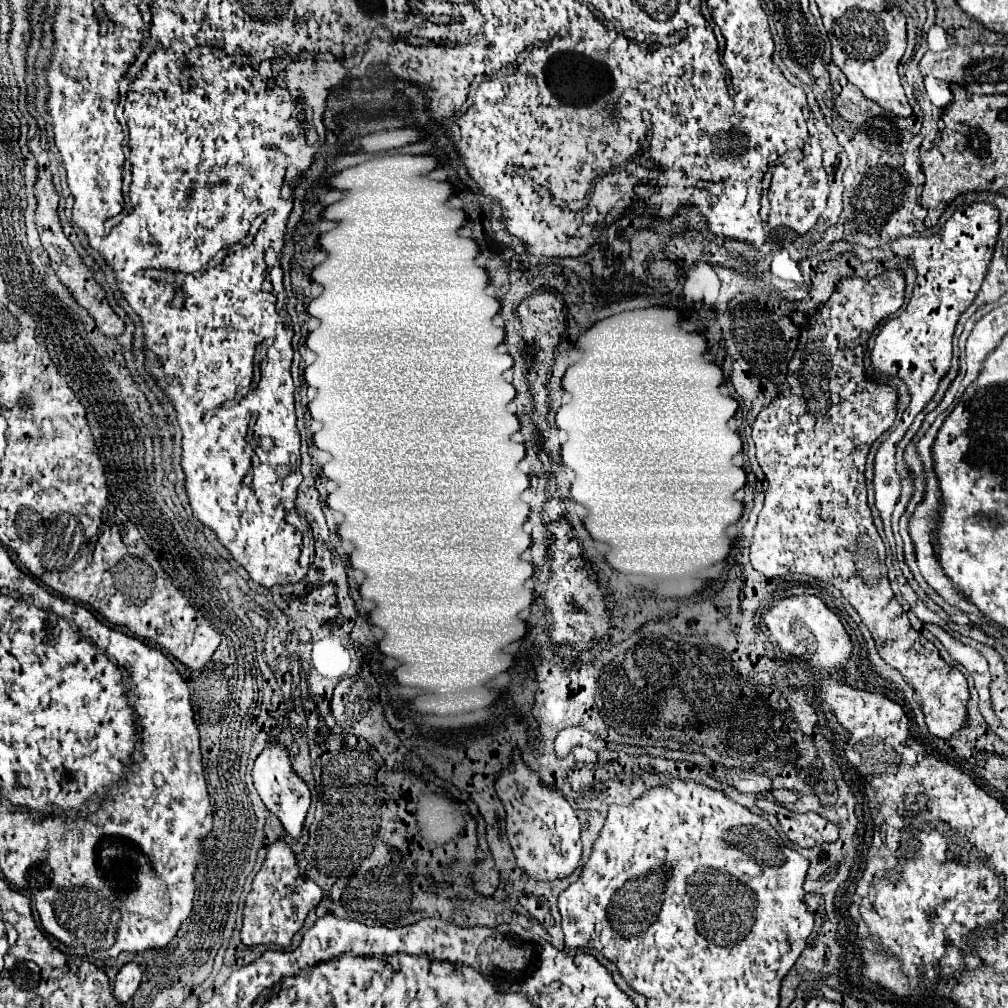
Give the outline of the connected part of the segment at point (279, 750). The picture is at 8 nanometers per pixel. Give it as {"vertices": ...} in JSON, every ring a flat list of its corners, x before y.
{"vertices":[[270,737,266,741,266,747,262,749,262,753,256,757,252,777,254,777,254,787,260,793,264,805,274,815,278,815,278,819,284,825,284,831,288,835,292,835,294,839,298,839,302,835,302,823,304,823,304,817,310,807,310,789,304,783,304,779,298,777,298,773,292,769,288,751,276,737]]}

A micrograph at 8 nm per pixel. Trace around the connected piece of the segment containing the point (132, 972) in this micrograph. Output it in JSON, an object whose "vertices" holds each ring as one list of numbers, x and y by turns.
{"vertices":[[126,963,118,975,116,975,116,981,114,981,114,997,120,1001,120,1003,126,1003,138,989,140,985,140,979,142,979,142,971,138,967,138,963]]}

